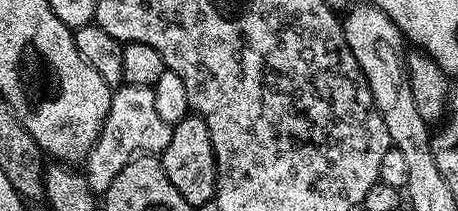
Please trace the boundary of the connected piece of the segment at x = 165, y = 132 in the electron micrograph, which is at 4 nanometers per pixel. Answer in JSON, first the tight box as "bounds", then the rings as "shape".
{"bounds":[82,84,172,194],"shape":[[[121,84],[113,91],[110,102],[110,114],[98,134],[92,149],[88,151],[87,160],[83,161],[82,171],[90,190],[97,194],[108,191],[110,182],[126,170],[131,160],[138,156],[162,154],[170,146],[172,125],[167,124],[158,114],[154,103],[154,90],[146,86]]]}

